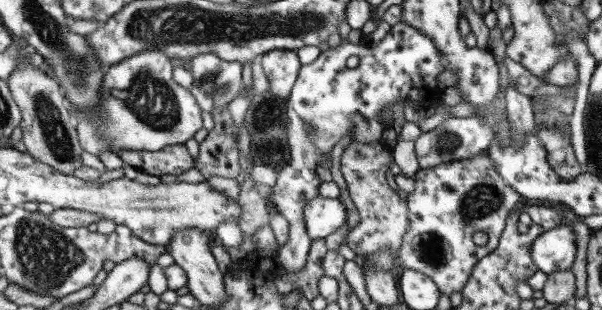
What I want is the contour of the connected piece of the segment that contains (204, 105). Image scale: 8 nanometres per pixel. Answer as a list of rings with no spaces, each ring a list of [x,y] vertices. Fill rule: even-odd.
[[[201,53],[188,60],[193,78],[188,91],[200,111],[211,114],[213,108],[227,106],[239,94],[242,65],[222,61],[213,53]]]

